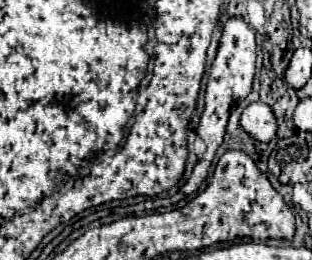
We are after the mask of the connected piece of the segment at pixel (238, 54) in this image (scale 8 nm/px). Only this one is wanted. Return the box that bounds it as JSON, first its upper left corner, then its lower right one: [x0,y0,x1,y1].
[183,17,257,195]

